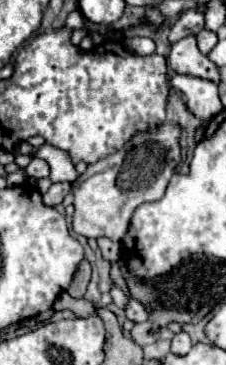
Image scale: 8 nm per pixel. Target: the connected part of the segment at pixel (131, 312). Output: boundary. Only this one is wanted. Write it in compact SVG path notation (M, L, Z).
M131 298L131 304L127 306L125 312L127 312L127 318L129 318L131 322L135 322L135 324L147 320L147 310L145 310L143 304L139 304L135 298Z

